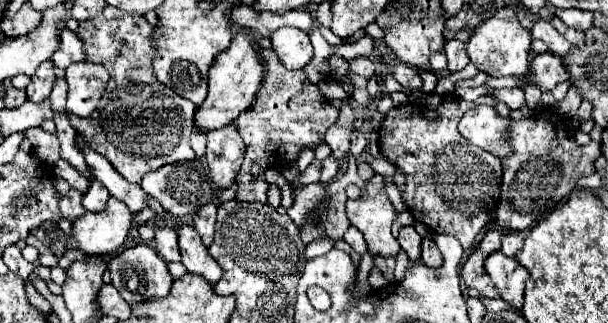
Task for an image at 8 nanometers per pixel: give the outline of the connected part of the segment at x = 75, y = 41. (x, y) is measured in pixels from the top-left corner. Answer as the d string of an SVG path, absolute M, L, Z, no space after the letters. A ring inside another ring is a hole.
M69 28L61 30L61 48L51 56L53 64L57 68L67 68L73 62L83 62L85 54L83 54L83 40L79 40L79 36L75 32L71 32Z

